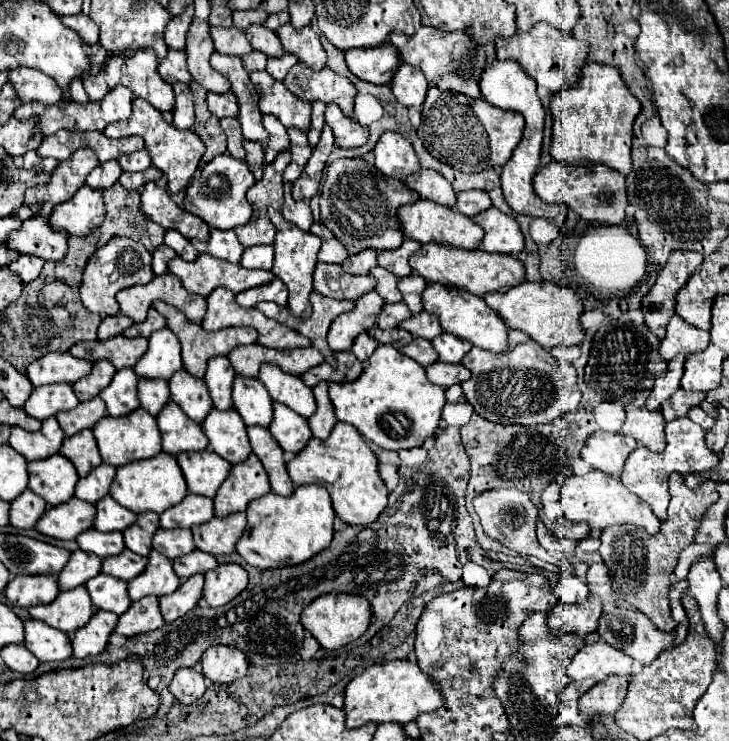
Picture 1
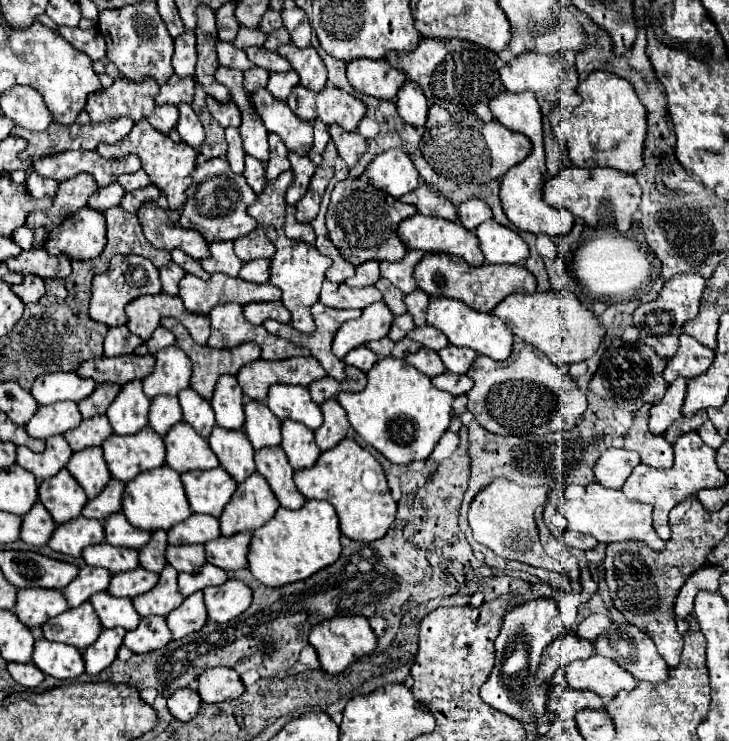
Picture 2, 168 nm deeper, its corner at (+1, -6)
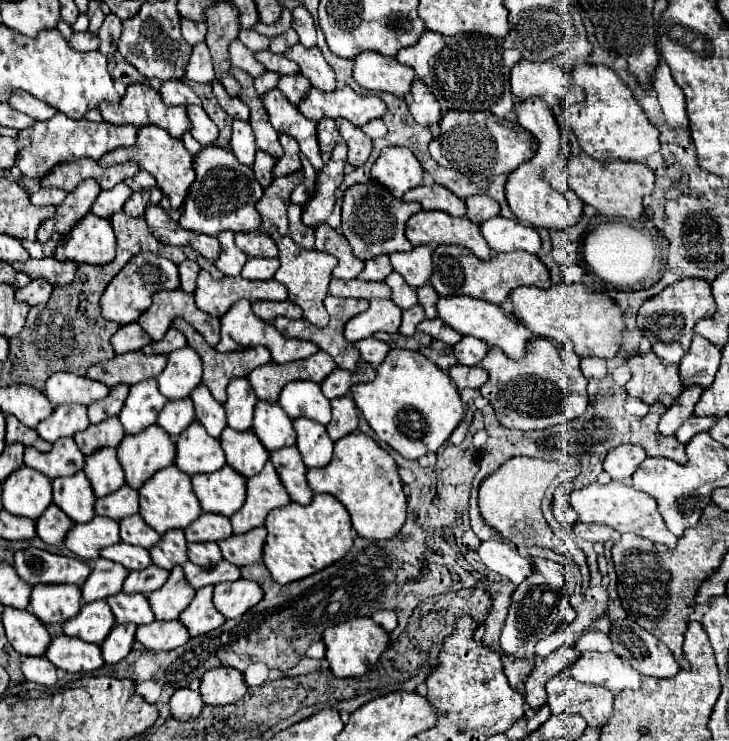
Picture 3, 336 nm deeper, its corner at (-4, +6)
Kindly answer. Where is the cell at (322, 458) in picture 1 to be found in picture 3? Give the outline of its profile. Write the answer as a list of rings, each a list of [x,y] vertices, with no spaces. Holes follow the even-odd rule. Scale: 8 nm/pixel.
[[[353,432],[335,442],[333,460],[325,468],[313,468],[307,472],[307,482],[315,494],[335,496],[351,514],[353,528],[359,536],[369,540],[393,538],[407,518],[407,498],[403,494],[403,482],[397,472],[395,460],[377,446],[377,442],[361,432]]]

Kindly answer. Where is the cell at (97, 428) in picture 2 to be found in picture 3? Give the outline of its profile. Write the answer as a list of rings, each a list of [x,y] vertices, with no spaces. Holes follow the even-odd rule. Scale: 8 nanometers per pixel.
[[[107,418],[101,424],[89,426],[85,432],[77,432],[75,434],[75,442],[79,446],[79,450],[89,456],[101,448],[117,448],[121,438],[125,436],[119,418]]]

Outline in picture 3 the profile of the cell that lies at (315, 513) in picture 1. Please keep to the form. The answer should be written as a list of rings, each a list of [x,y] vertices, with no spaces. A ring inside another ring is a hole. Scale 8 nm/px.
[[[317,494],[309,506],[291,502],[283,508],[277,508],[275,512],[269,512],[265,528],[269,534],[263,550],[263,562],[269,568],[273,580],[279,584],[303,580],[331,566],[353,546],[349,512],[337,498],[329,494]]]

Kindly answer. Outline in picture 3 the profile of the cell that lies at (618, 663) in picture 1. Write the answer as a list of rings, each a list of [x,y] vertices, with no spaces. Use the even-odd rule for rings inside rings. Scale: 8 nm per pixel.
[[[585,652],[571,670],[577,682],[603,686],[613,694],[619,694],[625,688],[637,690],[641,686],[641,674],[629,668],[615,652]]]

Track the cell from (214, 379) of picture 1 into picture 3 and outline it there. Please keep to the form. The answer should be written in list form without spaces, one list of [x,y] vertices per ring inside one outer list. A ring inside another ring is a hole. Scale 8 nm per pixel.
[[[247,378],[231,380],[231,384],[227,386],[227,402],[225,402],[229,428],[235,428],[239,432],[251,430],[255,402],[257,396]]]

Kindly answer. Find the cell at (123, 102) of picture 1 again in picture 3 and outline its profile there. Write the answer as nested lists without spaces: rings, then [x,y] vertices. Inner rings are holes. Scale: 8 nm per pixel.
[[[57,114],[51,120],[37,122],[35,126],[31,126],[19,134],[19,138],[29,138],[31,144],[19,152],[17,168],[21,170],[23,178],[41,180],[59,164],[75,162],[81,158],[99,160],[101,156],[105,156],[111,150],[131,148],[135,144],[135,136],[137,136],[137,130],[133,126],[111,126],[107,122],[93,124],[89,120],[69,120],[67,116]]]

